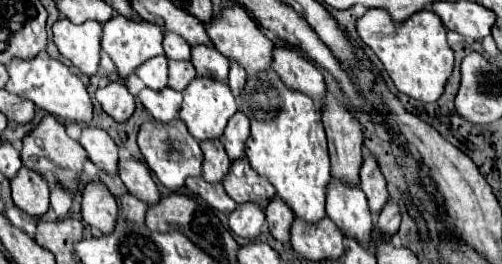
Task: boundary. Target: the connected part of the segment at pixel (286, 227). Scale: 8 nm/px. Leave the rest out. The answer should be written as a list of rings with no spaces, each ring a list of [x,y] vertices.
[[[276,195],[274,201],[268,203],[266,207],[266,221],[270,227],[270,233],[274,235],[274,239],[288,243],[290,239],[290,221],[294,219],[292,209]]]

